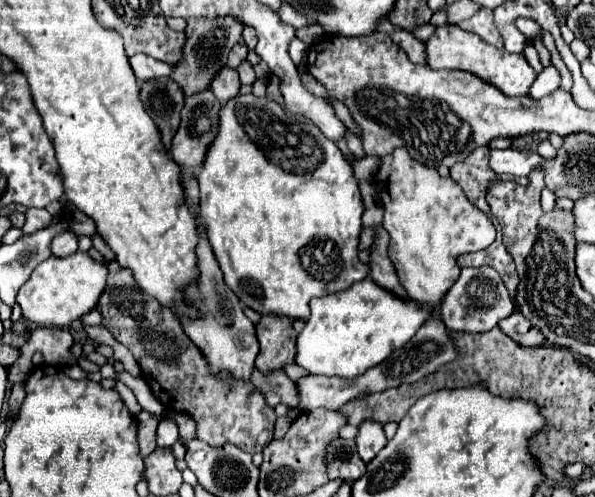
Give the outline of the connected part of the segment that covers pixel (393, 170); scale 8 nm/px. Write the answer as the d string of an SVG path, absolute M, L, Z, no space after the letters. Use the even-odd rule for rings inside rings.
M395 151L381 159L377 193L385 207L383 227L391 237L389 255L401 285L409 299L439 309L445 293L459 277L457 255L487 249L495 241L493 223L467 201L451 177L441 177L437 169L423 167L407 151Z

